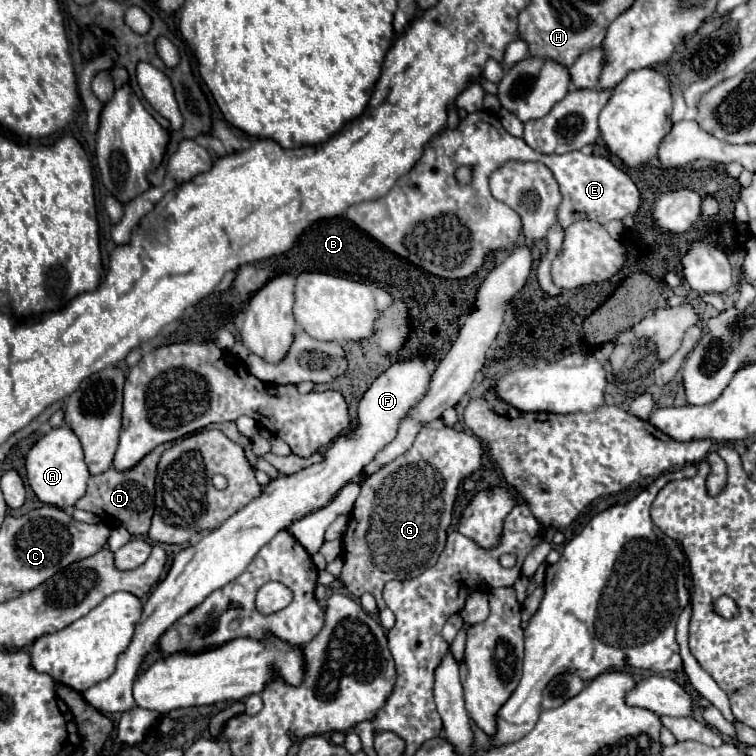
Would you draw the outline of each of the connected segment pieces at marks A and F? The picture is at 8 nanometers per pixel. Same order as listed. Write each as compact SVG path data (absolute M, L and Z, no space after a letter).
M66 425L50 429L34 443L34 447L26 455L26 471L28 471L28 483L36 493L36 497L42 503L48 503L60 509L72 507L86 493L86 481L90 477L84 463L82 445L74 435L74 431L66 429Z
M408 357L392 363L360 399L356 425L348 433L338 435L328 445L322 463L310 465L294 475L280 475L272 479L262 489L260 497L250 501L244 509L234 513L220 527L206 533L200 541L180 551L166 579L160 581L148 597L142 617L136 625L136 633L126 651L118 657L114 675L84 691L84 699L102 713L123 713L134 707L132 685L140 673L144 657L158 643L160 635L176 619L200 605L212 591L236 579L254 559L254 555L278 531L286 529L292 521L298 521L304 515L326 507L346 483L358 481L362 469L398 435L398 421L402 421L402 417L406 417L406 413L410 413L410 409L414 409L414 405L422 401L422 393L428 393L434 365L438 365L438 361L422 361L422 357Z

